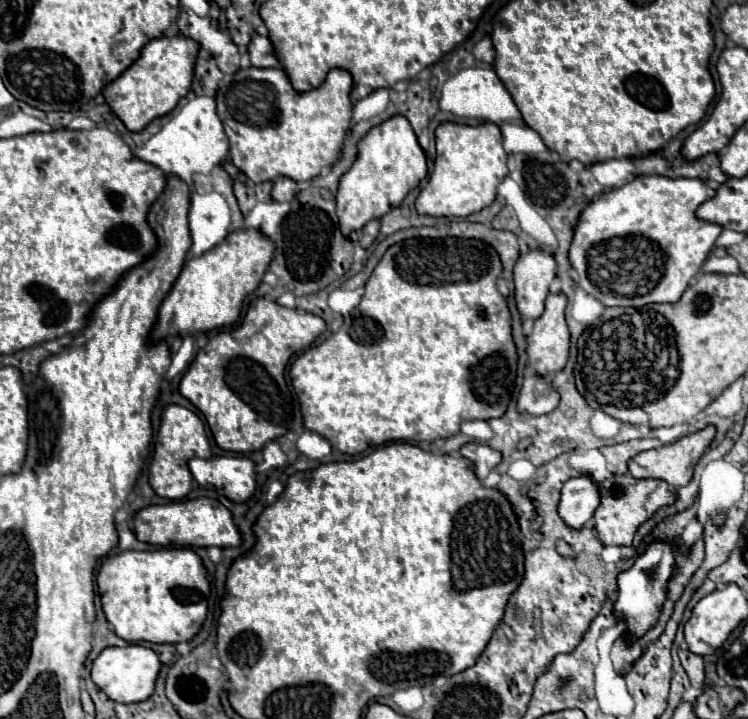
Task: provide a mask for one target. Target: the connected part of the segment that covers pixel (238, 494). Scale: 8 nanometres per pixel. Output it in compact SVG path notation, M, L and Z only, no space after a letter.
M194 457L188 461L190 473L202 487L216 487L232 501L246 501L256 489L254 463L244 457Z

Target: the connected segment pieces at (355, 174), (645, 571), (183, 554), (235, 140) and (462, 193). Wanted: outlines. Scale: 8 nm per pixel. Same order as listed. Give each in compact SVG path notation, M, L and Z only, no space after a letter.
M394 115L388 121L372 127L358 141L358 155L352 167L340 177L336 201L340 231L348 237L350 231L362 229L370 219L386 215L392 207L398 207L402 199L418 187L428 175L426 155L404 115Z
M656 539L644 549L642 555L636 557L630 569L618 575L618 599L614 601L612 613L616 619L626 623L626 631L622 635L626 643L640 639L648 629L652 629L658 623L658 615L668 597L668 583L670 579L674 579L674 573L678 569L676 561L684 555L686 555L686 549L680 539L672 539L672 541Z
M191 548L122 551L102 561L96 583L106 621L128 643L190 641L206 619L210 583L202 559Z
M248 67L236 71L232 75L232 83L222 85L216 93L218 117L230 139L232 163L254 183L274 181L280 175L296 183L316 177L324 165L334 165L340 155L352 113L350 89L352 89L352 77L344 69L328 71L326 81L318 89L306 93L294 91L286 73L280 67L272 67L272 69Z
M442 123L436 129L438 157L434 171L416 199L416 211L432 217L468 217L488 207L496 197L496 187L508 175L506 151L502 149L502 133L494 123L476 127Z

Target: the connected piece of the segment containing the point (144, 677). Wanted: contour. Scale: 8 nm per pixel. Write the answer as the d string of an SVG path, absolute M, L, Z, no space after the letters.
M142 645L106 647L92 663L92 681L112 701L118 701L118 703L138 703L138 701L148 699L152 695L158 671L160 671L160 659L148 647L142 647Z

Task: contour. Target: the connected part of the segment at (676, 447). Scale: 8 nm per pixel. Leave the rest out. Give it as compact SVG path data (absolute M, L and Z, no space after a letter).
M708 425L706 429L702 429L702 431L698 431L698 433L692 433L692 435L686 435L686 437L682 437L682 439L674 441L672 445L664 445L664 447L658 447L658 449L642 451L642 453L638 453L636 457L632 457L632 459L628 461L628 471L630 471L630 475L636 477L636 479L652 477L652 479L662 479L662 481L666 481L666 483L672 485L674 489L684 487L684 485L690 483L694 465L696 465L696 461L700 459L700 455L706 451L706 447L710 445L714 433L716 433L714 425Z

